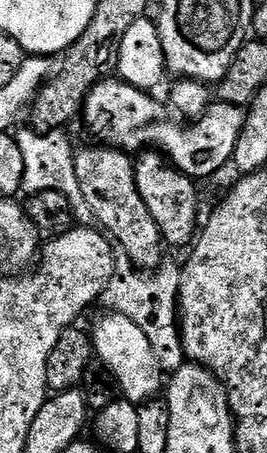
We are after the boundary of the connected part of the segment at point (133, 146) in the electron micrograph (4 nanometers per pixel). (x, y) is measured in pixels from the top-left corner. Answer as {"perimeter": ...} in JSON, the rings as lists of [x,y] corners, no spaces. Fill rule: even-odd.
{"perimeter":[[[104,78],[94,84],[84,98],[81,120],[87,123],[87,128],[93,135],[100,136],[103,139],[100,141],[106,142],[110,147],[128,154],[139,154],[144,150],[162,152],[175,167],[192,178],[211,176],[234,161],[237,140],[241,138],[247,117],[244,109],[215,102],[204,116],[190,121],[188,126],[178,119],[167,120],[168,109],[163,109],[155,98],[152,93],[129,86],[124,80]]]}

